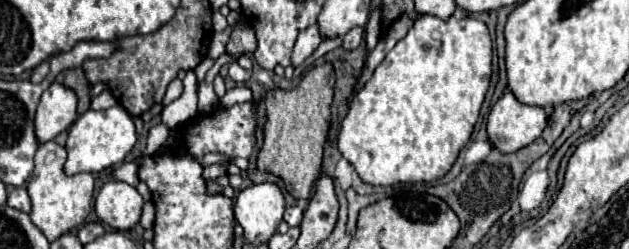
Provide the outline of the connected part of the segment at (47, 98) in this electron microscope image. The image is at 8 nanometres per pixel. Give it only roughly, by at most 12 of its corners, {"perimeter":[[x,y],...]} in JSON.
{"perimeter":[[54,82],[36,110],[36,136],[54,140],[76,120],[78,96]]}

